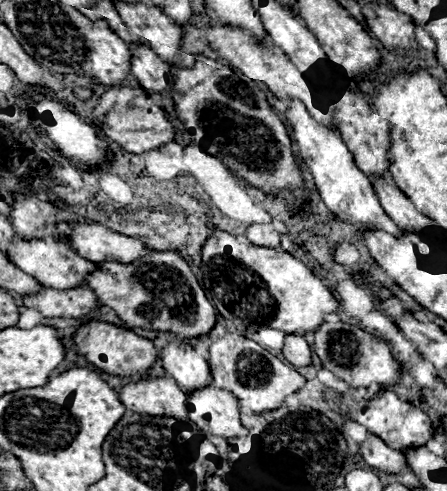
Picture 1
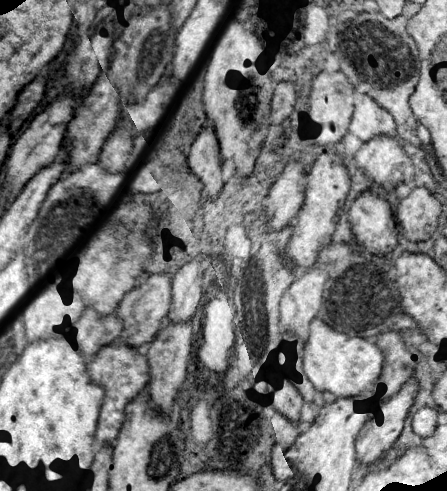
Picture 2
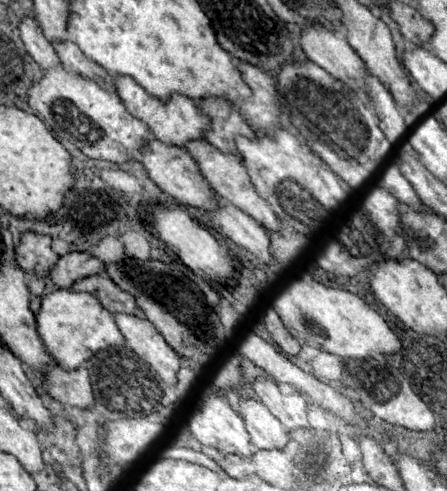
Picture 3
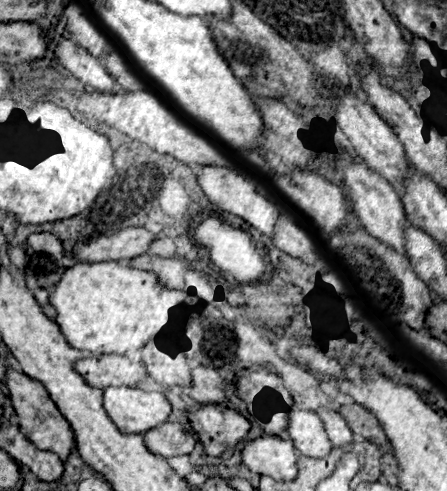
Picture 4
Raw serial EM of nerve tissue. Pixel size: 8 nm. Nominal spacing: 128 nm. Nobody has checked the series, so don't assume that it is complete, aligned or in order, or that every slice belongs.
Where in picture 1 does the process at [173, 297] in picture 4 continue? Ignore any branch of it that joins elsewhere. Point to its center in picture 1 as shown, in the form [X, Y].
[20, 358]

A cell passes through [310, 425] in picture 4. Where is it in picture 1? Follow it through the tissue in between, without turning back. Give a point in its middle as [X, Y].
[217, 413]

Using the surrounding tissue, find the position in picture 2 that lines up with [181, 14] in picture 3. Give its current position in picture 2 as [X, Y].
[14, 381]

